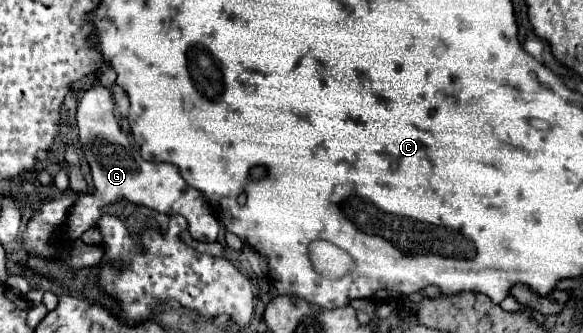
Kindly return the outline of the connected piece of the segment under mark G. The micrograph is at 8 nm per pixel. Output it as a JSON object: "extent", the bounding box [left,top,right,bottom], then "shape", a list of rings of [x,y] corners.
{"extent":[63,85,219,243],"shape":[[[103,85],[91,87],[77,105],[79,143],[81,143],[83,155],[91,167],[95,191],[91,197],[79,197],[75,201],[75,205],[71,207],[67,225],[63,229],[63,235],[69,239],[79,239],[87,229],[97,225],[97,221],[103,213],[101,209],[105,205],[125,199],[125,201],[155,209],[159,213],[183,215],[189,223],[189,233],[195,241],[213,243],[219,233],[219,223],[217,223],[213,211],[209,209],[209,205],[205,203],[203,195],[197,189],[185,185],[185,181],[179,175],[179,169],[175,165],[145,161],[139,155],[139,145],[117,123],[113,109],[115,109],[113,95]]]}

